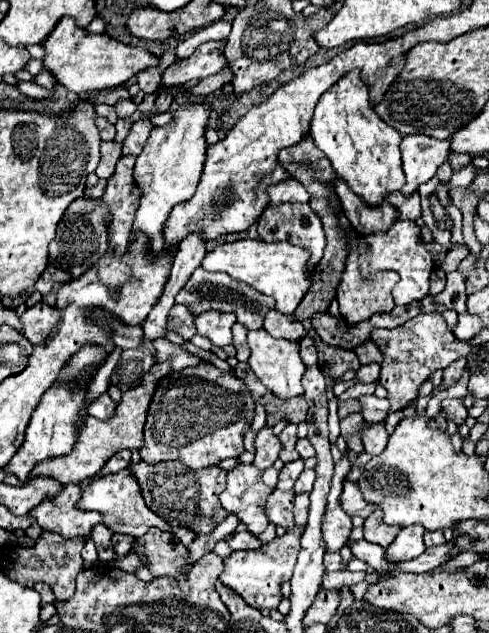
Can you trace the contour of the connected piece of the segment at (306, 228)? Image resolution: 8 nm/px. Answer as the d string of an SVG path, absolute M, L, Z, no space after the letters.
M279 204L267 206L257 220L259 238L265 242L289 240L311 250L308 270L317 265L317 254L325 250L325 232L319 216L309 204Z

